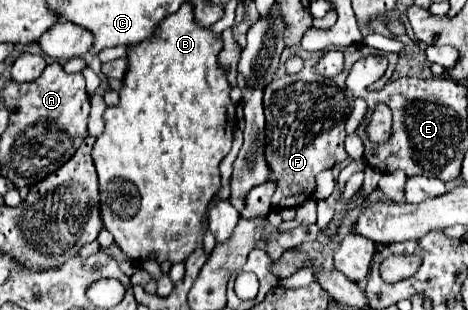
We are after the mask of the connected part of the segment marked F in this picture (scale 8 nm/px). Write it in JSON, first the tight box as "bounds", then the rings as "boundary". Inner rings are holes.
{"bounds":[265,44,383,210],"boundary":[[[351,44],[347,48],[329,48],[341,50],[345,54],[345,68],[335,78],[325,78],[315,72],[317,52],[305,52],[300,45],[286,46],[280,58],[278,70],[265,88],[265,160],[269,166],[269,182],[273,182],[275,194],[271,198],[271,210],[297,208],[315,190],[315,176],[323,170],[333,168],[335,164],[347,158],[343,148],[345,142],[345,120],[353,110],[353,94],[345,88],[345,78],[351,66],[369,54],[383,54],[381,50],[369,48],[365,44]],[[297,54],[303,58],[305,66],[299,74],[285,74],[284,64],[287,56]]]}

